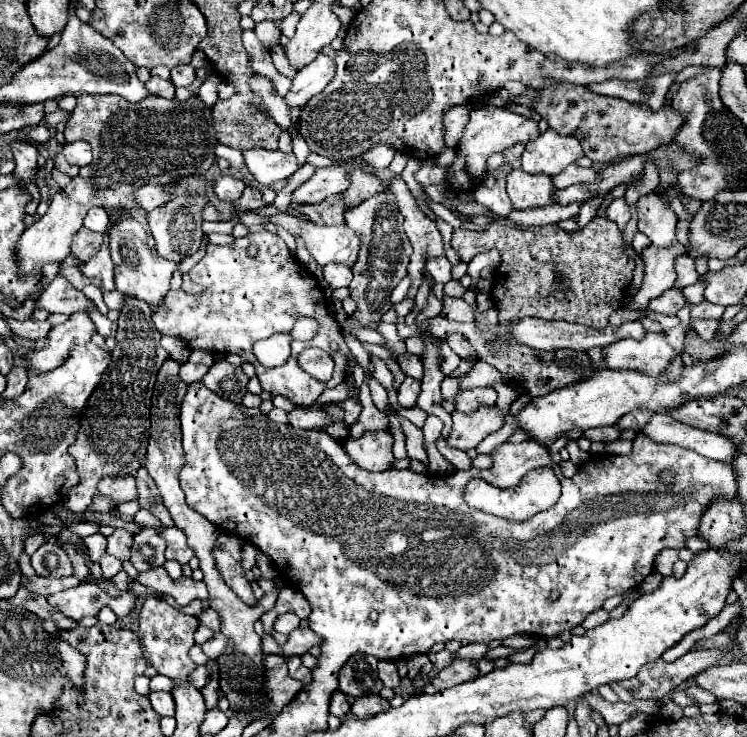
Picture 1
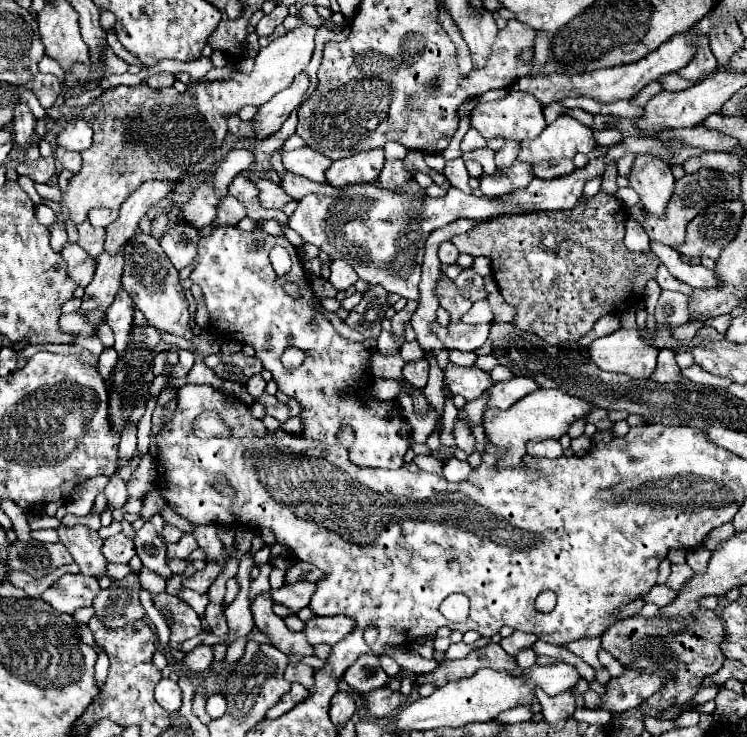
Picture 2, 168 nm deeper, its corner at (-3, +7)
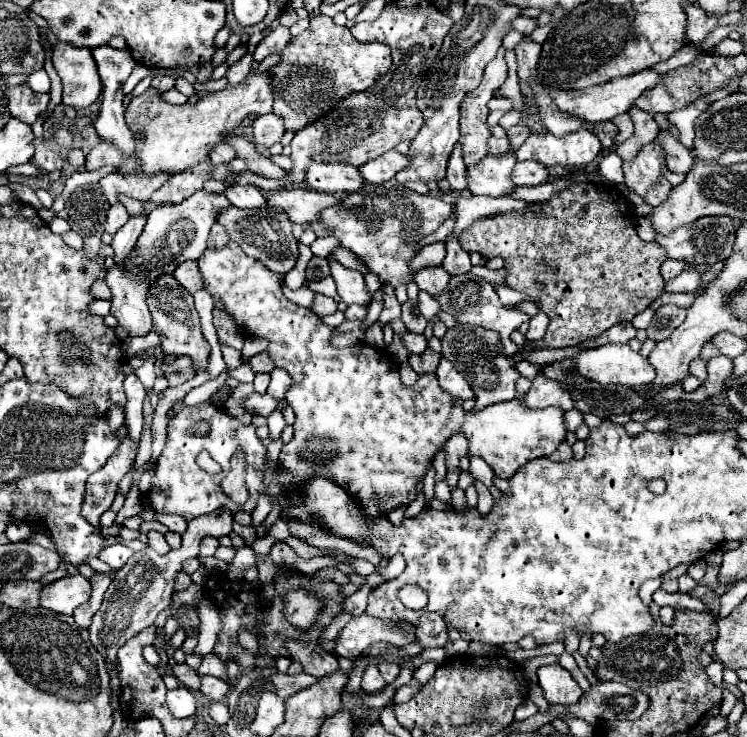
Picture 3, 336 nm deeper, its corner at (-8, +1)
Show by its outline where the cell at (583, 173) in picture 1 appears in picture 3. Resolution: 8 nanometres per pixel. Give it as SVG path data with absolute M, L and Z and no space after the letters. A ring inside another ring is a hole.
M518 162L514 170L516 186L538 186L548 180L548 168L540 162Z

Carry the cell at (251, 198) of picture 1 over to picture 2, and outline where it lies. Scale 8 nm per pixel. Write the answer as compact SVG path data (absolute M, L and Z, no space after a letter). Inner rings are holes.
M259 178L259 180L255 180L255 184L261 190L259 200L265 208L283 208L287 202L291 202L291 196L279 184L275 184L273 180Z

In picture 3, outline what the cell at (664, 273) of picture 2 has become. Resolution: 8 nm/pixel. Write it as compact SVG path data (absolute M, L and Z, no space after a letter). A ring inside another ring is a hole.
M666 260L664 266L662 266L662 278L668 282L668 280L672 280L692 265L694 264L682 262L682 260Z

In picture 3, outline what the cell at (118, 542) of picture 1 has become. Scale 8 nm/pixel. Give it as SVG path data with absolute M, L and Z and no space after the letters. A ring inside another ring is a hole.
M114 544L114 546L108 546L104 548L104 554L100 554L100 560L106 562L108 566L112 566L114 570L120 570L130 558L132 558L132 550L126 546L126 544Z

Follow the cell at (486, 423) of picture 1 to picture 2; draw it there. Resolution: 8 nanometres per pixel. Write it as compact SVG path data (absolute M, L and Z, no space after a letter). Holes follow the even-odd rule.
M521 376L521 378L511 378L507 382L497 382L493 388L491 388L491 398L489 398L489 404L487 408L501 408L501 410L507 410L511 408L517 400L521 400L523 396L531 394L539 390L539 384L535 384L535 380L527 378L527 376Z

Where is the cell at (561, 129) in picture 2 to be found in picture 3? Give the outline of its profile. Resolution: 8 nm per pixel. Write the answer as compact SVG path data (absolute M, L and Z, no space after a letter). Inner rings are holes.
M578 130L564 138L528 136L528 140L514 152L518 160L534 160L544 166L564 164L568 168L586 168L592 164L602 150L600 140L588 132Z

